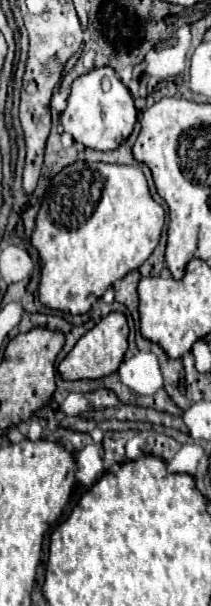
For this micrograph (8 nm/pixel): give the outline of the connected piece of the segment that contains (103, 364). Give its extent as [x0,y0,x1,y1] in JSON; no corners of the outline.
[58,313,128,381]

